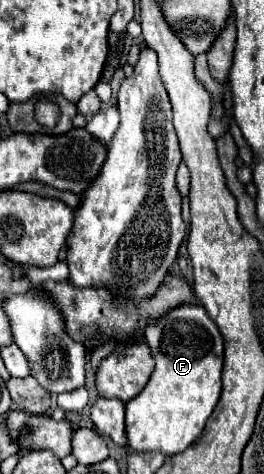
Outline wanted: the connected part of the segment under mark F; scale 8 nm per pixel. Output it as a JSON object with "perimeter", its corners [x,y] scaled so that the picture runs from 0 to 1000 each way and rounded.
{"perimeter":[[[678,646],[648,654],[633,667],[557,688],[549,722],[572,734],[587,755],[587,781],[572,802],[542,819],[527,835],[481,848],[481,916],[489,945],[511,954],[617,954],[633,962],[693,954],[777,903],[822,844],[837,835],[837,776],[845,776],[845,709],[822,684],[792,671],[792,662],[761,646]]]}

